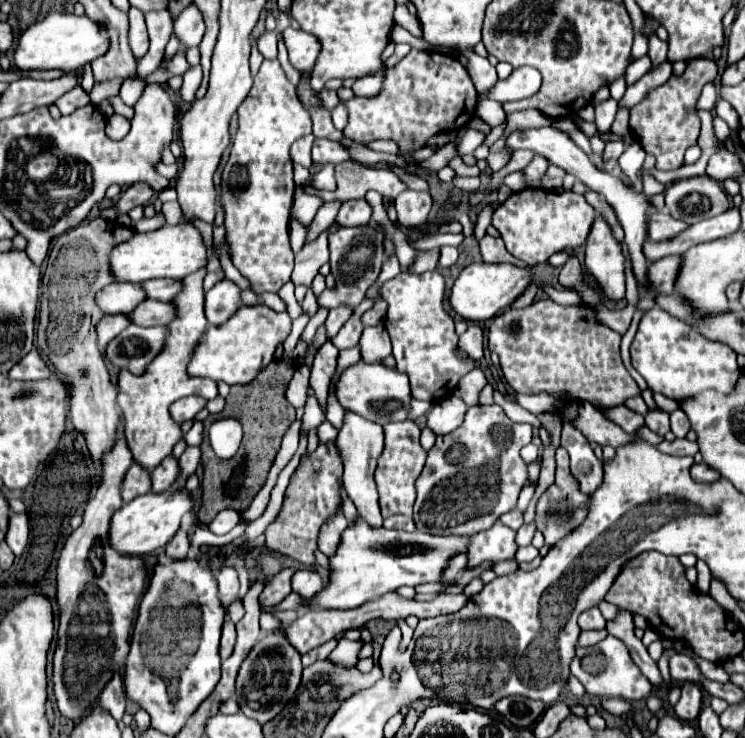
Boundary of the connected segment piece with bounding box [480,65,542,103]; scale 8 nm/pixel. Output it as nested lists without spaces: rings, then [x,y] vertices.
[[[518,67],[512,71],[508,79],[498,79],[492,89],[480,95],[480,99],[494,99],[494,101],[520,101],[532,97],[542,85],[542,75],[534,67]]]

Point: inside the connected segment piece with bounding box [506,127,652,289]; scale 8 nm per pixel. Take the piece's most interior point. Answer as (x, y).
(631, 208)

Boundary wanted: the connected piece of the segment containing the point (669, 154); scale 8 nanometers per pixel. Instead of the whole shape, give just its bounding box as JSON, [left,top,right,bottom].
[630,57,718,171]

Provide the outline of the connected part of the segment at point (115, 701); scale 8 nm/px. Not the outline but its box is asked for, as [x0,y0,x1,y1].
[98,673,126,721]

